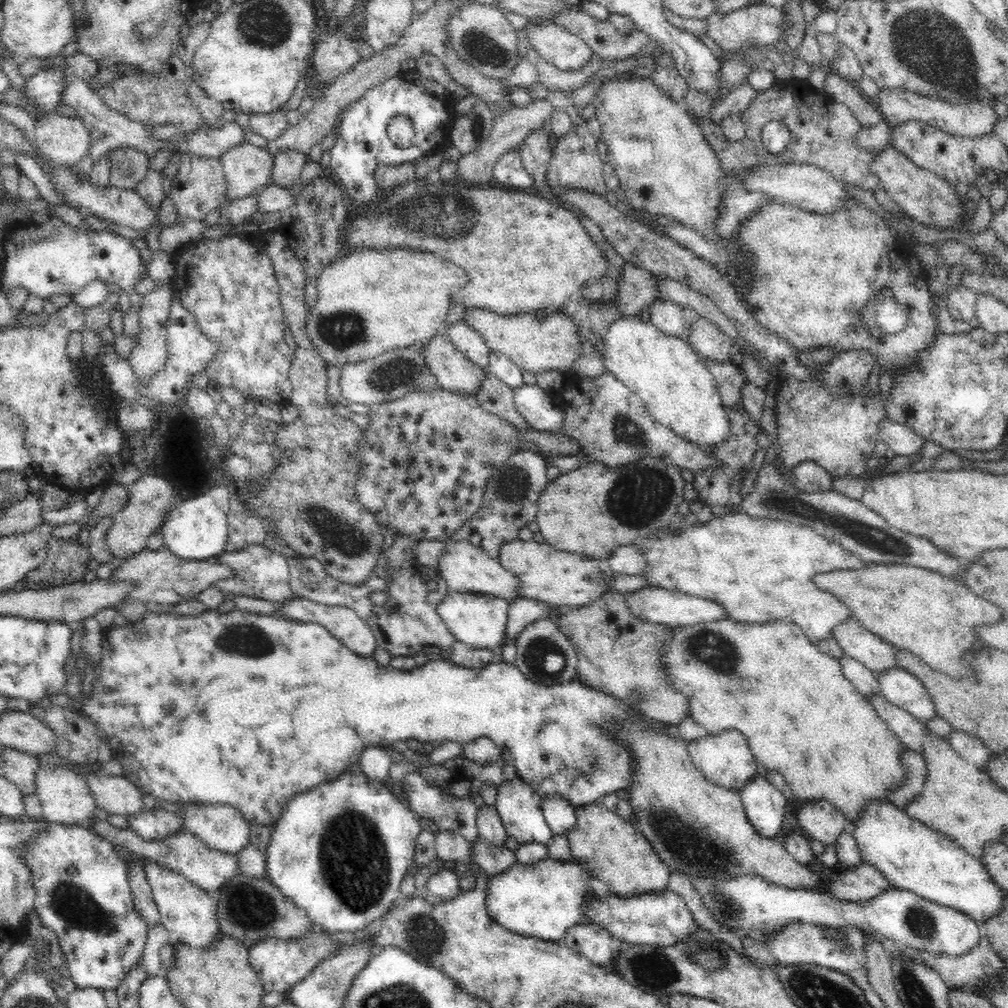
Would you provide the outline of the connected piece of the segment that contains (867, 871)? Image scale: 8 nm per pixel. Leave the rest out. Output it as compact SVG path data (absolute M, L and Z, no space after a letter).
M860 863L844 872L829 872L829 895L853 903L868 902L892 887L871 864Z

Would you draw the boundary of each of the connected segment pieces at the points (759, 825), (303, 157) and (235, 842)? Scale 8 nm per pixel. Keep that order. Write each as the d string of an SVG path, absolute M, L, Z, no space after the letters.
M757 774L740 790L741 800L749 823L758 834L774 838L786 814L787 799L765 775Z
M280 150L273 158L272 184L290 188L295 182L299 182L300 172L304 164L310 159L307 153L296 150Z
M181 805L178 816L184 821L185 829L201 838L212 850L221 853L237 854L249 844L250 823L243 819L242 813L227 805L196 806Z

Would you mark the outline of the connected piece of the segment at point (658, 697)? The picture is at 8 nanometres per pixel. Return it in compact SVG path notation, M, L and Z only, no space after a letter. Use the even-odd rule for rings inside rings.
M611 591L593 605L567 608L557 624L574 643L578 656L576 674L582 683L594 690L616 695L649 718L677 726L689 716L689 697L672 685L669 670L663 664L666 646L672 642L676 630L638 617L628 607L628 596L627 592ZM632 692L644 695L636 701Z

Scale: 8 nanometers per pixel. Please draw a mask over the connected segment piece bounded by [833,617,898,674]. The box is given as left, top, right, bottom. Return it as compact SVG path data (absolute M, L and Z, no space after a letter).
M853 617L837 626L833 639L841 646L845 657L864 664L874 674L892 670L898 664L897 647L866 630Z

